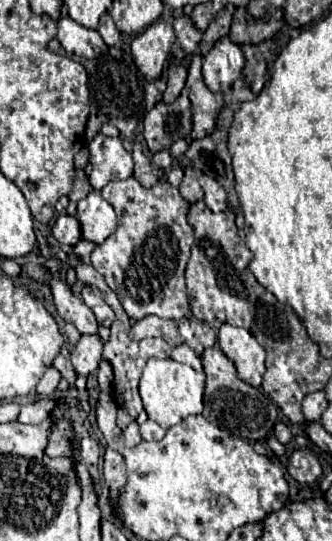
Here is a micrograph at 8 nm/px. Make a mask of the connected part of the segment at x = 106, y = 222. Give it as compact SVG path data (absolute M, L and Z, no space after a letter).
M91 191L79 201L77 221L81 225L81 237L97 245L117 229L117 215L99 191Z

